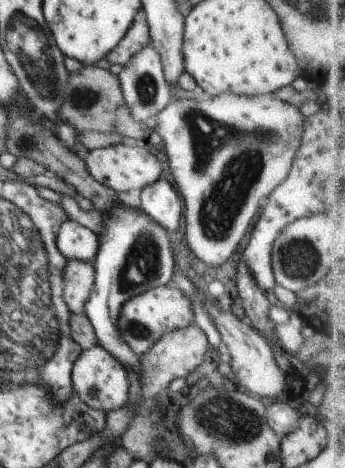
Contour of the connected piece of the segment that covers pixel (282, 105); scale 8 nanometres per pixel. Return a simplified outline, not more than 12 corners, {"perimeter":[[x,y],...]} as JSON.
{"perimeter":[[173,99],[155,117],[185,239],[223,265],[310,108]]}

